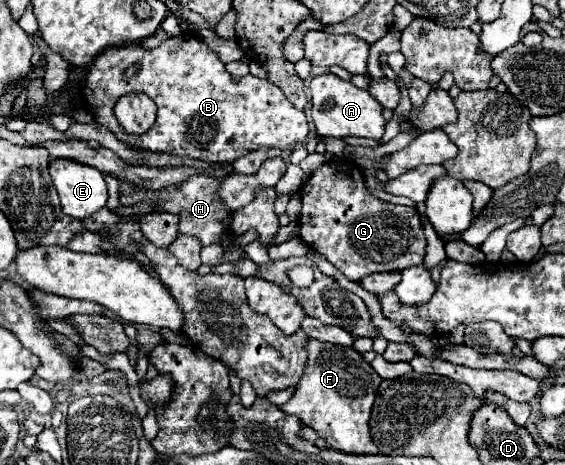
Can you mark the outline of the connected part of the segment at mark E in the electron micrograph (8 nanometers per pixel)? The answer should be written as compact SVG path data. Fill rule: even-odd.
M68 159L50 161L50 177L60 195L62 211L76 219L86 219L108 201L108 187L98 169Z

